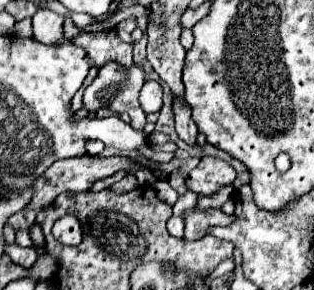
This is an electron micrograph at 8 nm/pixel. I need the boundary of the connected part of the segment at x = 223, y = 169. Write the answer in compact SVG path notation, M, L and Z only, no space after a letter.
M203 156L199 166L187 174L187 188L199 196L213 196L219 188L233 184L237 172L219 158Z

